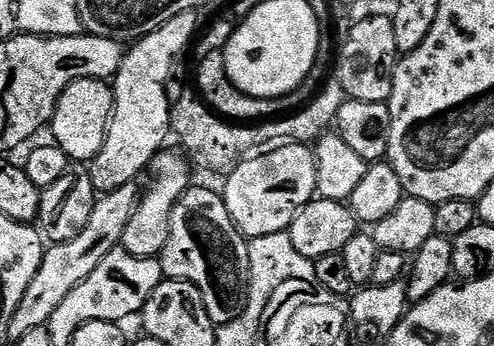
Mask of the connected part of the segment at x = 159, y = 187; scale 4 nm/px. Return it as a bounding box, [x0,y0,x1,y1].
[121,148,193,258]

